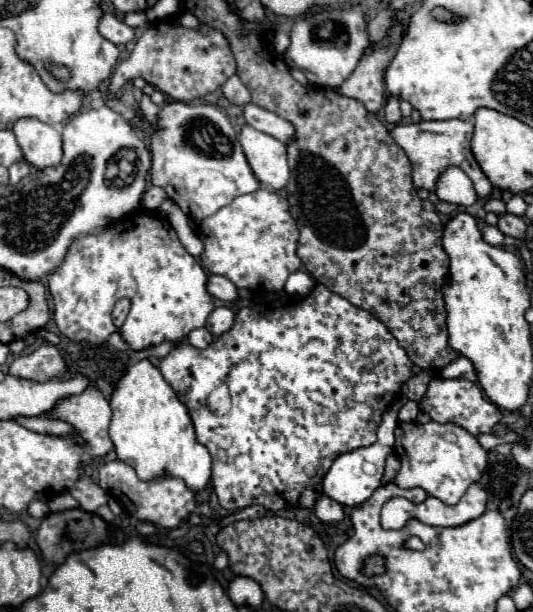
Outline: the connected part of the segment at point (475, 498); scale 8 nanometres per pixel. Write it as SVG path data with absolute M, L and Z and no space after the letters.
M476 483L468 487L464 497L456 505L444 505L442 501L436 501L436 497L428 497L414 507L412 517L434 527L458 527L480 517L484 511L486 491Z

